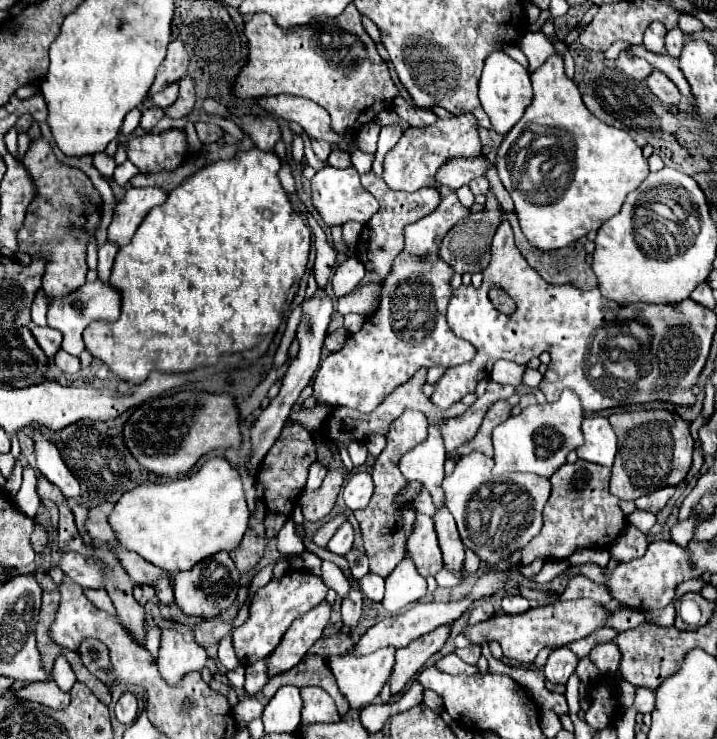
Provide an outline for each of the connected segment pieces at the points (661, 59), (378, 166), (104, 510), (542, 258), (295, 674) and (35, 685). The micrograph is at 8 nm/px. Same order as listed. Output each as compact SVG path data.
M632 46L628 52L634 54L634 56L644 58L644 60L648 60L648 62L652 64L652 68L664 72L670 80L674 80L674 84L678 86L678 90L680 90L680 92L692 102L692 94L690 94L688 82L686 82L684 74L680 72L680 68L678 68L678 60L676 60L676 58L670 58L668 54L662 54L662 56L660 56L660 54L652 54L650 50L644 50L644 46Z
M398 124L382 126L377 143L376 160L374 160L374 164L372 164L372 170L374 170L376 176L380 176L383 172L384 154L396 145L403 135L403 132L404 130L402 130Z
M104 502L104 504L98 504L98 506L88 510L88 518L86 518L84 526L86 526L86 532L88 532L86 536L90 540L102 540L102 542L106 540L110 544L116 542L116 536L114 536L110 524L108 524L108 514L112 512L112 508L114 508L114 504Z
M504 212L504 216L508 218L508 222L512 222L516 246L518 246L520 254L540 276L544 276L544 280L548 280L550 284L572 284L582 290L598 286L598 280L596 280L590 264L586 262L586 252L580 242L558 248L554 252L542 252L528 244L528 240L524 238L524 234L518 226L518 218L514 214Z
M310 656L308 660L302 660L292 670L288 670L288 672L276 676L276 678L270 678L268 684L262 688L262 694L266 698L272 698L276 694L276 690L284 684L292 684L292 686L298 686L298 688L318 686L332 696L340 716L344 716L348 712L348 702L346 702L346 698L342 698L342 694L336 686L336 678L334 678L332 670L328 668L328 664L322 656Z
M54 680L48 682L32 682L20 690L12 692L14 698L18 700L28 700L28 702L38 702L42 706L48 706L52 710L64 710L70 704L70 694L62 692Z

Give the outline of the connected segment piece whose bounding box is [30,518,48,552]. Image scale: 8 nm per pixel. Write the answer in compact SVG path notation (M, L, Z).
M34 518L34 522L36 522L36 526L34 526L34 532L30 534L30 538L36 538L36 552L42 552L48 544L48 530L36 518Z

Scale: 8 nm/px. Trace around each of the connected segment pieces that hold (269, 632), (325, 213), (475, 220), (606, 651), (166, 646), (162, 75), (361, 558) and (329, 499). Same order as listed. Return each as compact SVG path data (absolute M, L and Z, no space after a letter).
M290 570L282 578L272 578L264 588L260 588L254 594L254 600L250 604L250 616L248 620L234 630L234 648L240 662L252 664L256 660L266 658L282 640L284 632L290 628L290 624L304 612L312 610L320 602L326 600L328 588L322 582L320 576L314 576L308 570Z
M326 166L312 178L312 204L326 222L326 226L344 226L346 222L360 222L366 224L378 212L378 200L360 184L360 174L354 166L350 168L334 168Z
M489 190L486 195L487 201L484 210L480 210L476 214L468 214L466 218L462 218L442 240L440 256L446 264L450 264L454 268L454 272L458 272L458 274L484 272L486 266L490 264L490 242L492 242L492 236L500 224L500 216L502 216L500 202L494 197Z
M606 642L606 644L598 644L592 652L590 652L590 660L600 668L602 674L606 676L614 676L620 664L620 650L616 646L616 642Z
M178 630L162 632L162 644L156 664L158 672L170 686L178 684L186 674L202 670L206 660L208 660L206 650L200 644L186 640L182 632Z
M172 40L168 44L168 54L164 58L164 62L160 64L154 84L148 90L148 98L152 98L156 92L160 92L162 88L166 88L172 82L178 82L180 78L186 76L186 68L188 68L188 54L186 48L180 40Z
M352 548L352 550L346 554L346 560L348 560L351 573L356 579L360 579L369 572L368 558L362 554L360 550Z
M328 470L322 486L318 490L302 490L298 502L302 506L304 520L314 522L314 520L326 518L330 514L330 510L334 508L336 496L338 496L344 480L346 480L346 476L342 476L342 472L336 472L336 476L332 476L332 470Z

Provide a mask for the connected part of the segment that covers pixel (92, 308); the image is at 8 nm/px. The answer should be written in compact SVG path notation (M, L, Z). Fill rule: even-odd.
M96 280L96 282L86 282L82 288L68 294L66 298L54 298L48 310L48 326L62 332L64 336L62 350L66 350L72 356L80 356L80 352L84 350L82 342L84 328L90 326L92 322L116 322L118 316L120 316L120 292L110 284Z

